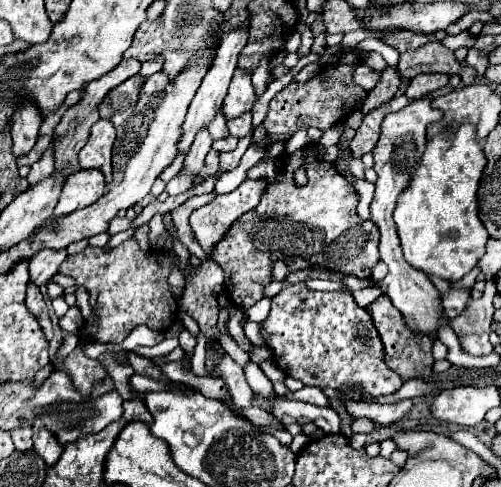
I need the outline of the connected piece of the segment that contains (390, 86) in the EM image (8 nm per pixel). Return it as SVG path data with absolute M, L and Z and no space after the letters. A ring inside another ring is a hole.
M387 66L383 72L379 72L379 82L377 86L369 92L367 100L363 102L363 114L367 114L369 110L381 106L383 102L389 102L395 92L399 90L399 72L393 66Z

